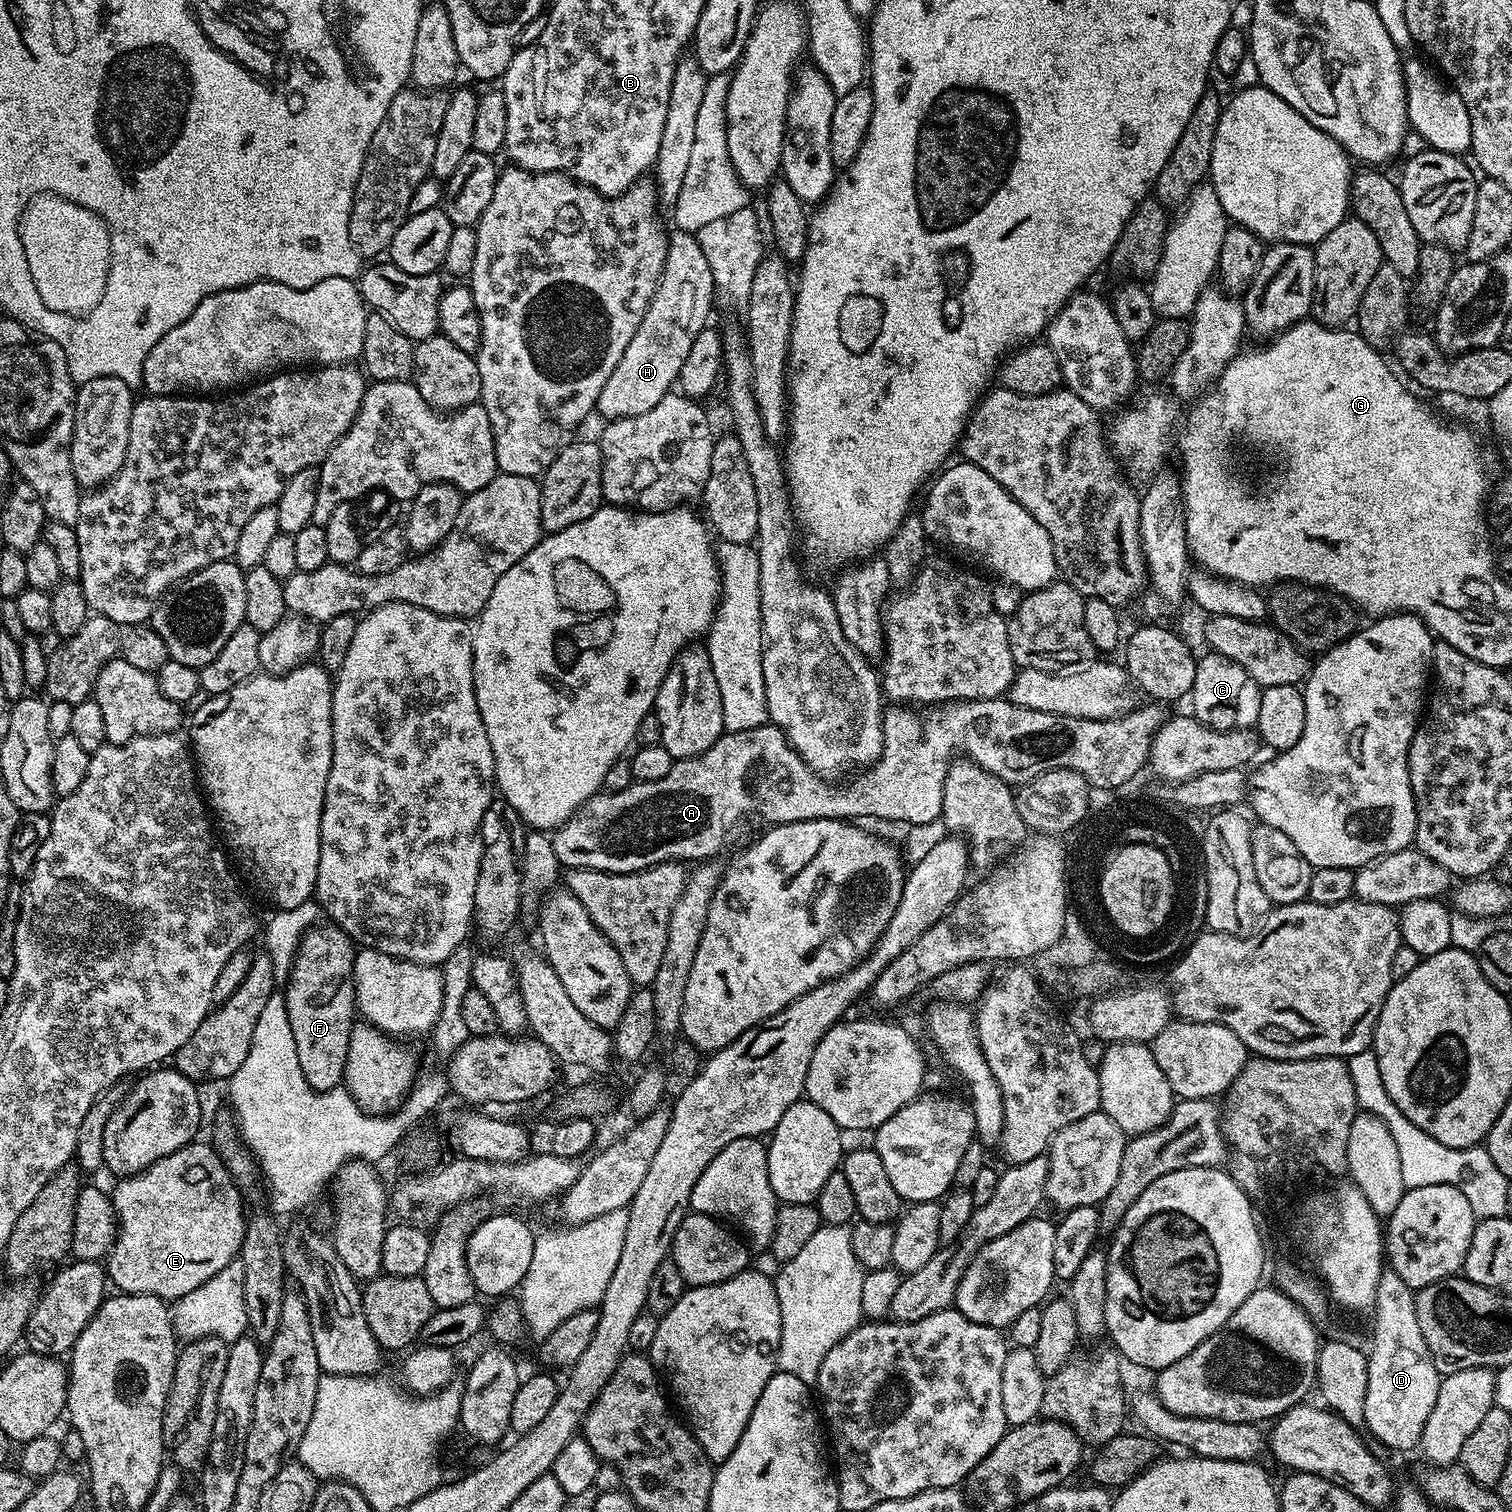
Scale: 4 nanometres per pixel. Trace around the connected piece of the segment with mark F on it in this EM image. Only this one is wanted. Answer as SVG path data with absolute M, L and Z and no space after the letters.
M331 922L317 923L301 937L293 958L292 972L282 988L286 1014L290 1014L290 1031L294 1034L294 1046L298 1050L298 1066L302 1066L302 1078L306 1078L315 1092L341 1087L344 1079L346 1054L350 1050L350 1034L354 1027L352 1016L357 1015L351 982L352 962L356 954L354 941L339 926Z

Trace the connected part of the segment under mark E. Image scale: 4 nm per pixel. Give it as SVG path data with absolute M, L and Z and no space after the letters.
M193 1142L182 1146L178 1150L174 1150L174 1154L166 1154L166 1158L158 1158L158 1162L154 1162L146 1170L115 1181L116 1189L111 1189L110 1195L112 1208L116 1212L118 1227L116 1229L116 1241L112 1243L112 1248L106 1257L106 1275L113 1289L129 1296L156 1296L165 1302L175 1302L182 1299L186 1294L190 1294L190 1290L198 1290L198 1286L202 1286L202 1282L214 1278L214 1274L218 1274L218 1270L222 1270L230 1261L239 1257L246 1227L244 1204L240 1201L239 1190L241 1191L241 1189L238 1187L237 1181L233 1180L232 1175L226 1170L226 1166L215 1147L211 1143L200 1143Z

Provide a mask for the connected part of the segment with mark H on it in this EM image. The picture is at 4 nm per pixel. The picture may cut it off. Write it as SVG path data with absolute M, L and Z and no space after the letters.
M673 231L658 290L638 330L634 330L634 338L630 338L626 354L622 354L618 366L614 366L614 374L606 378L606 386L602 386L602 394L598 394L596 399L595 411L601 412L605 421L646 414L646 410L658 406L658 402L673 391L694 340L709 323L714 297L714 276L697 237L690 232Z

